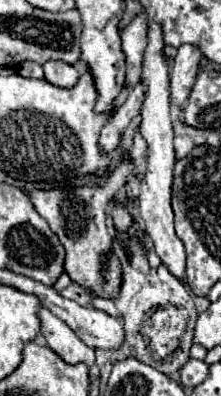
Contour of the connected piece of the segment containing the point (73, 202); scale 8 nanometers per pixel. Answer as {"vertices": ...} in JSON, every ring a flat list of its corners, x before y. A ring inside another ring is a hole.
{"vertices":[[134,130,134,144,130,148,130,158,124,160,118,168,114,168,106,176,106,184,102,188,92,186,80,186,72,190,34,190,30,194,30,200,38,214,50,224,52,232,60,238,66,260,64,260,64,272,70,276,72,282,78,286,90,290,94,296,116,300,120,296,120,284,122,284,122,264,114,254,112,238,106,230,106,208,108,202,114,198,118,188,122,188,126,182,134,178,142,178,146,172,146,140,140,136,140,130]]}

